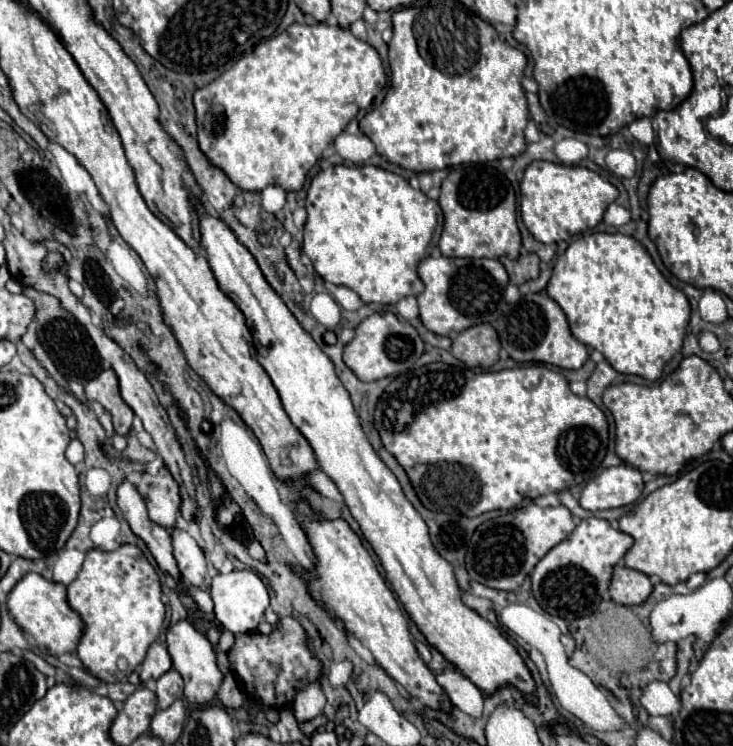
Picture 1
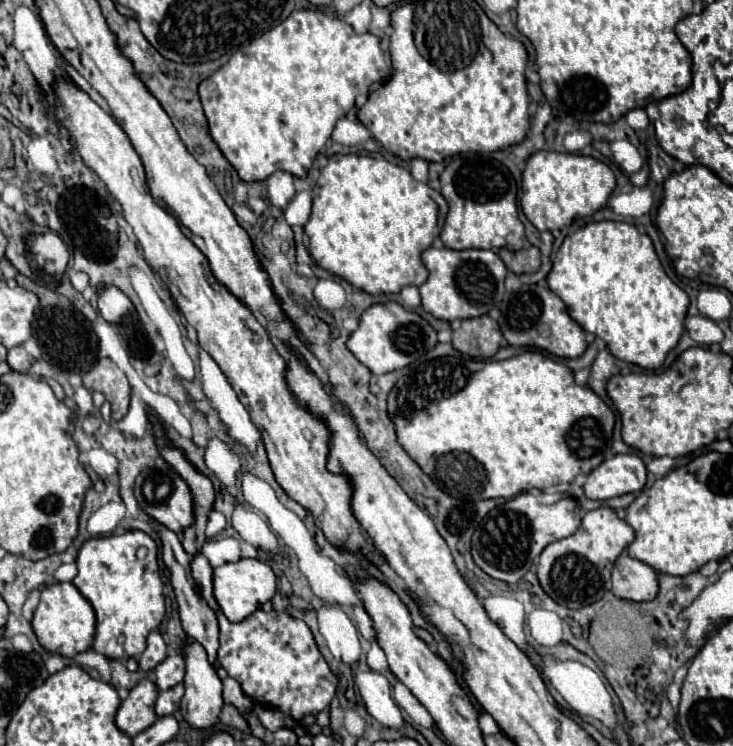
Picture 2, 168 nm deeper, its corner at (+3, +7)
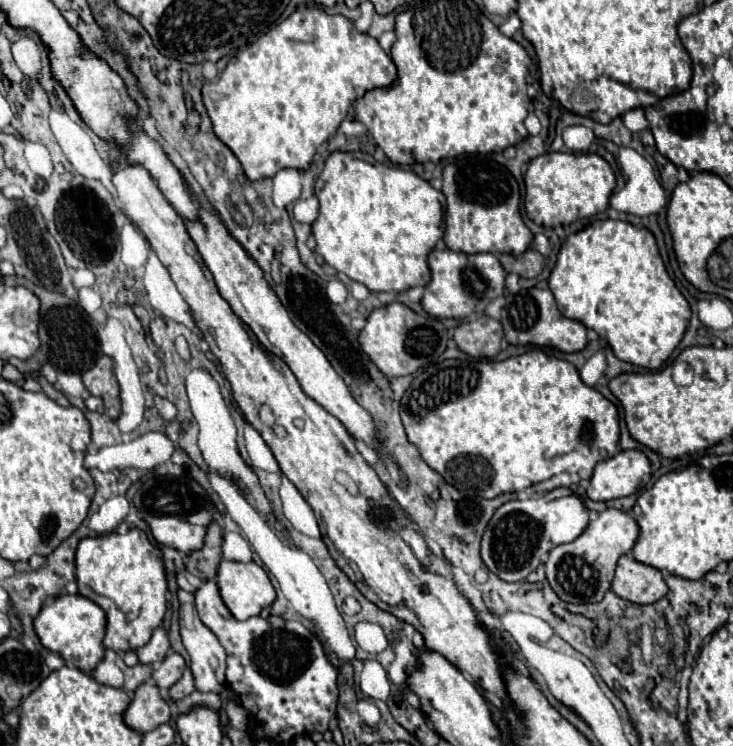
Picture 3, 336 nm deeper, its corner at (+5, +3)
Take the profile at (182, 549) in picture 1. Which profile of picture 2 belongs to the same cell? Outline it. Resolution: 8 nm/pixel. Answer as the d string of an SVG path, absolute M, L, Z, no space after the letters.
M196 554L192 558L192 578L208 606L218 616L218 662L228 672L228 676L232 676L242 686L242 692L252 698L252 702L276 708L296 722L302 722L308 714L316 716L330 706L338 680L320 654L304 620L298 620L286 612L258 610L258 624L234 624L220 612L220 606L212 594L212 566L204 554Z

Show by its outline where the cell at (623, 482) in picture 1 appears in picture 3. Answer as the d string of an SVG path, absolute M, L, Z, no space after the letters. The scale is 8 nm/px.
M622 450L598 462L586 488L590 500L616 500L640 492L650 480L650 462L640 450Z

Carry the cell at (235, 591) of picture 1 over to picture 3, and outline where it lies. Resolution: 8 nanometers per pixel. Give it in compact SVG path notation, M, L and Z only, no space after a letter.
M222 560L220 566L218 566L216 578L218 578L220 596L222 596L226 608L232 612L232 616L236 620L248 620L252 616L258 616L262 612L262 608L268 608L276 598L276 592L274 592L272 584L270 584L268 574L256 562L242 564L242 562L226 562L226 560Z

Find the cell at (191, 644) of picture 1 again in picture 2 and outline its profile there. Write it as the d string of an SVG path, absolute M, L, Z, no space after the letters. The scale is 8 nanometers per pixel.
M188 640L184 658L186 658L186 676L184 676L186 694L184 694L182 704L180 704L182 718L196 730L214 728L218 724L218 720L220 720L220 710L224 706L224 702L222 702L222 682L216 676L216 670L212 668L212 664L208 662L206 650L198 642Z

